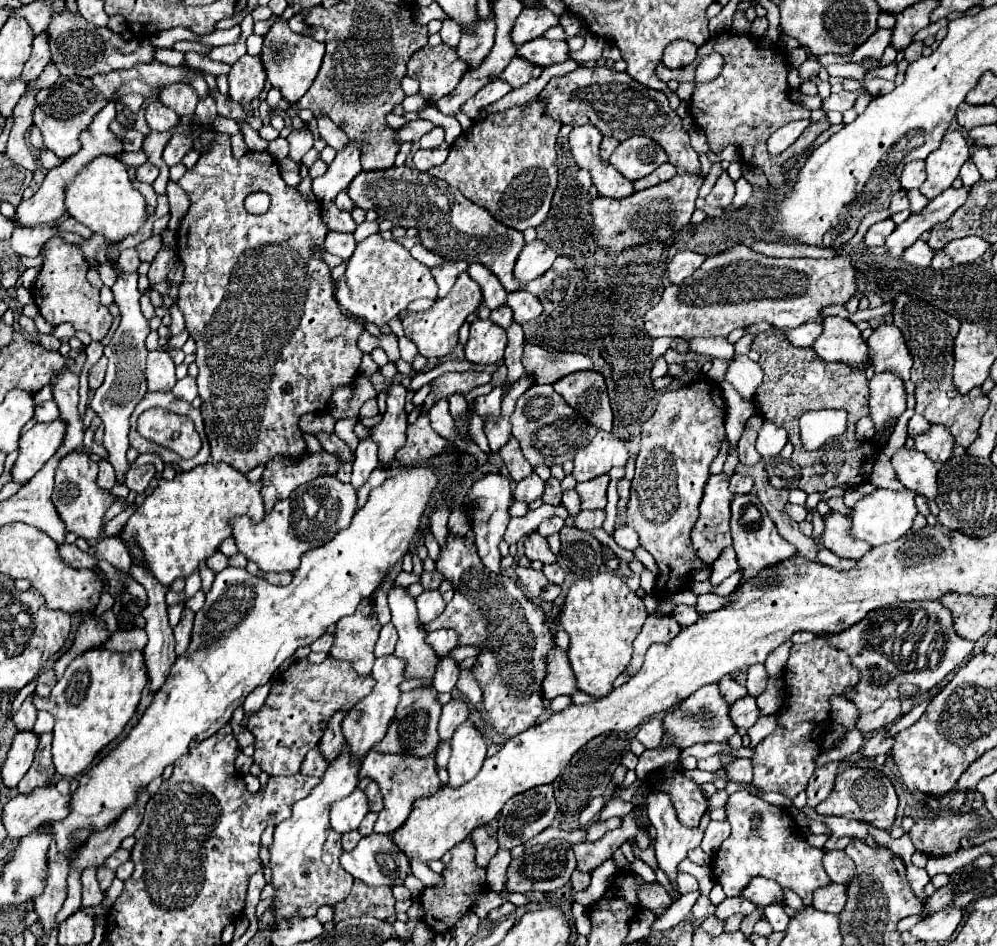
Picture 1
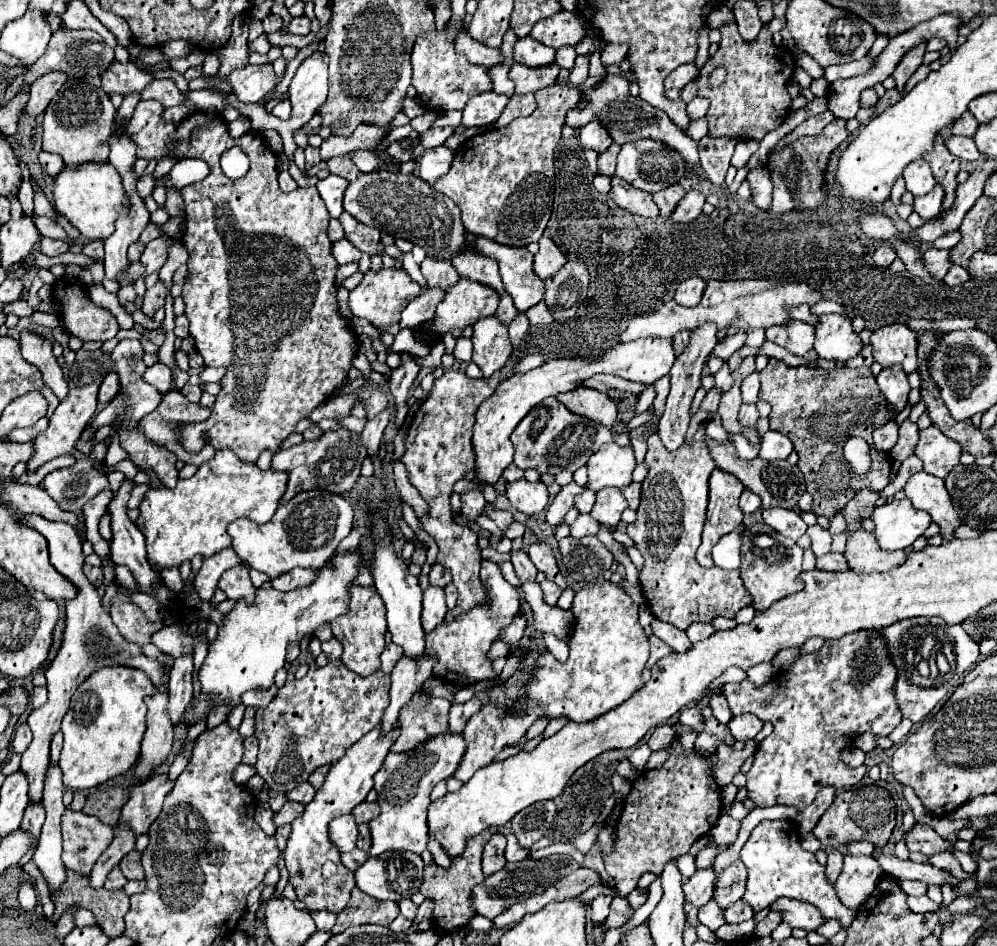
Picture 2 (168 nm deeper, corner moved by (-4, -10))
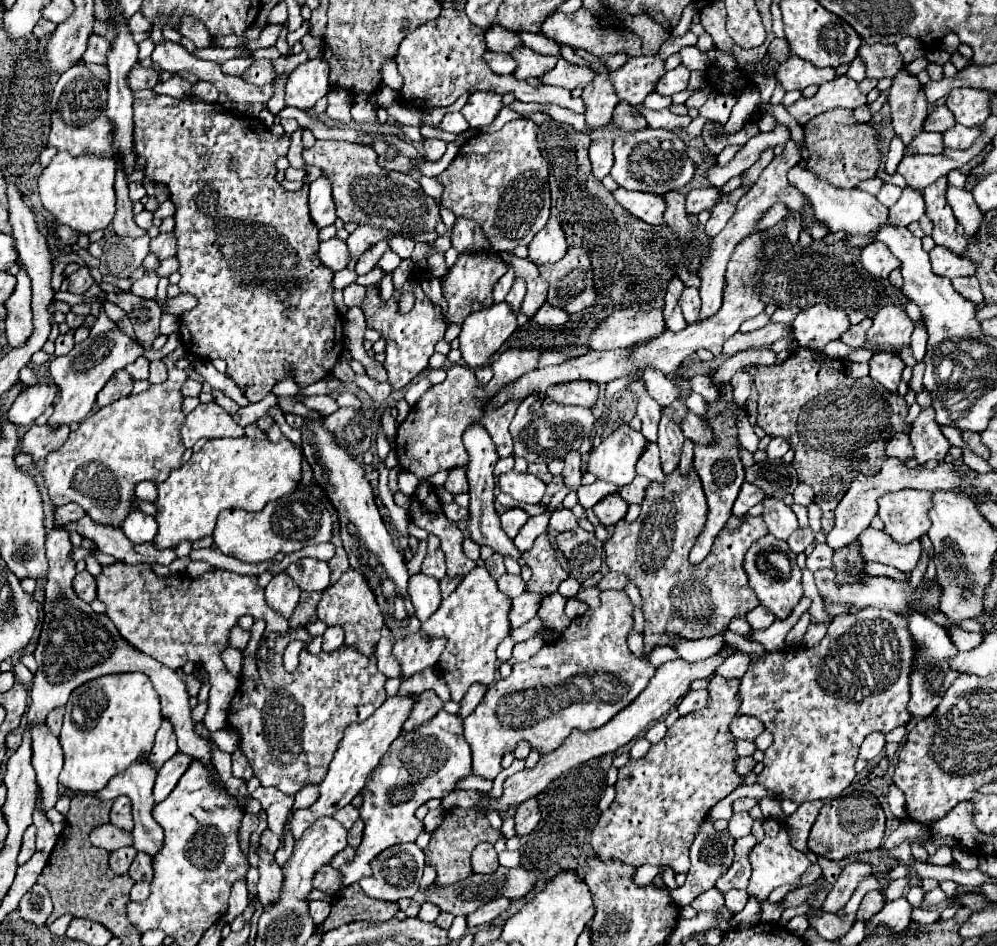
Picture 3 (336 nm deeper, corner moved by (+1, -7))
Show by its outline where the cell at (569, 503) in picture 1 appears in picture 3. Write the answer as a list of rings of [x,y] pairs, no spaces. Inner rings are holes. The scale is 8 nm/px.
[[[597,480],[597,482],[593,482],[593,484],[589,484],[589,486],[581,486],[581,488],[577,490],[579,504],[581,504],[583,508],[593,508],[601,498],[605,498],[607,494],[613,494],[613,492],[617,492],[617,490],[619,490],[619,488],[611,486],[609,482]]]

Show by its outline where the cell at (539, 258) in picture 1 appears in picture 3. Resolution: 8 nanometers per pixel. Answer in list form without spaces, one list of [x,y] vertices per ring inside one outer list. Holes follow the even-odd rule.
[[[549,218],[543,230],[535,234],[535,238],[529,244],[529,260],[535,266],[545,266],[559,262],[567,252],[567,242],[563,228],[557,218]]]

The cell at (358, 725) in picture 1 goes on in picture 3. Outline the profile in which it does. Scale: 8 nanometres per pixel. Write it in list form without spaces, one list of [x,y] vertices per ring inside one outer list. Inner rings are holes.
[[[411,634],[407,638],[397,638],[393,654],[401,664],[401,682],[417,672],[433,668],[443,652],[443,638],[427,638],[423,634]]]

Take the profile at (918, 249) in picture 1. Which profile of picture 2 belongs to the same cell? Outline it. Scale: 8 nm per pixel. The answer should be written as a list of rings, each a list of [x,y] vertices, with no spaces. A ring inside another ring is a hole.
[[[928,249],[924,253],[924,261],[926,261],[926,267],[928,271],[938,277],[938,279],[944,279],[944,275],[950,271],[952,267],[952,261],[950,261],[950,251],[948,249]]]

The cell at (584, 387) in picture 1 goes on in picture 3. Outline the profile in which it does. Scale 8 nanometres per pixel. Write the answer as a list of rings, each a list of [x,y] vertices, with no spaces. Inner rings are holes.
[[[567,382],[567,384],[557,384],[551,386],[545,392],[551,400],[557,404],[571,404],[571,406],[583,406],[583,408],[593,408],[599,398],[599,386],[595,382]]]

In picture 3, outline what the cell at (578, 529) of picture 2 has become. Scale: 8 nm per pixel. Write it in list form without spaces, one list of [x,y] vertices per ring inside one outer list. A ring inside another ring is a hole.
[[[561,508],[561,510],[555,510],[551,514],[551,520],[549,520],[549,526],[557,532],[567,532],[567,530],[575,530],[579,528],[579,522],[577,522],[577,516],[567,510],[567,508]]]

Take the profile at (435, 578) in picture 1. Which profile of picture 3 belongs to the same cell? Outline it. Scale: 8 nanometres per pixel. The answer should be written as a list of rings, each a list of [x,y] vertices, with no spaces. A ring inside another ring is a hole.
[[[429,536],[427,542],[429,542],[429,550],[427,550],[427,556],[423,560],[421,572],[441,580],[441,578],[445,578],[445,554],[443,554],[443,550],[439,546],[439,538]]]

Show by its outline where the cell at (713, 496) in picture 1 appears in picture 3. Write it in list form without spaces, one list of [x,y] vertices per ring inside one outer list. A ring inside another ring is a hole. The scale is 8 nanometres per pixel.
[[[719,398],[717,402],[709,404],[709,412],[707,412],[707,426],[715,430],[717,436],[717,444],[713,446],[695,446],[695,458],[693,458],[693,468],[699,474],[701,482],[703,482],[703,490],[707,496],[707,506],[709,506],[709,514],[707,514],[707,522],[703,526],[703,532],[699,534],[699,538],[695,540],[695,546],[689,554],[689,562],[691,564],[699,564],[703,562],[703,558],[707,558],[707,554],[711,552],[713,540],[717,538],[717,534],[721,532],[721,528],[725,526],[725,522],[731,516],[731,508],[733,502],[739,494],[739,488],[743,484],[745,472],[743,472],[743,464],[741,458],[737,454],[737,428],[735,428],[735,418],[731,412],[731,406],[727,406],[727,402],[723,398]]]

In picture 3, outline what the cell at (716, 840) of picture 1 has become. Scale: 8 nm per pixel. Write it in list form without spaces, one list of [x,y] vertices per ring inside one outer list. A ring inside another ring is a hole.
[[[739,812],[739,814],[733,814],[731,820],[729,820],[729,834],[737,840],[737,838],[743,838],[751,832],[751,826],[753,826],[753,818],[747,814],[747,812]]]

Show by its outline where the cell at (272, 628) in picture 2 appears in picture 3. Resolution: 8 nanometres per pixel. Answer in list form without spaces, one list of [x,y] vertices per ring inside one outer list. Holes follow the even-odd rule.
[[[277,574],[273,576],[273,580],[267,584],[265,588],[265,600],[267,600],[267,606],[273,608],[279,616],[283,618],[291,618],[297,604],[299,604],[299,596],[301,596],[301,590],[295,586],[295,582],[287,576],[287,574]]]

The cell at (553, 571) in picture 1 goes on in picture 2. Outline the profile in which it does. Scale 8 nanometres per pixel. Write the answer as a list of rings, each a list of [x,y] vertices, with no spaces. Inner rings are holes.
[[[544,579],[544,581],[540,583],[540,587],[542,587],[544,603],[548,603],[548,605],[556,605],[556,601],[558,601],[558,597],[560,597],[562,589],[560,589],[554,581],[548,581],[548,579]]]

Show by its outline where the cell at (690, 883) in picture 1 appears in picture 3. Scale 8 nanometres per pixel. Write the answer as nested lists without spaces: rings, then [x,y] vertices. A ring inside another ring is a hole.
[[[703,822],[699,828],[699,834],[691,846],[691,868],[687,872],[687,880],[683,886],[671,890],[671,898],[679,904],[679,906],[687,906],[691,904],[699,894],[711,890],[715,886],[715,882],[727,872],[727,868],[733,862],[733,844],[735,840],[729,836],[729,832],[717,832],[713,828],[711,822]]]

